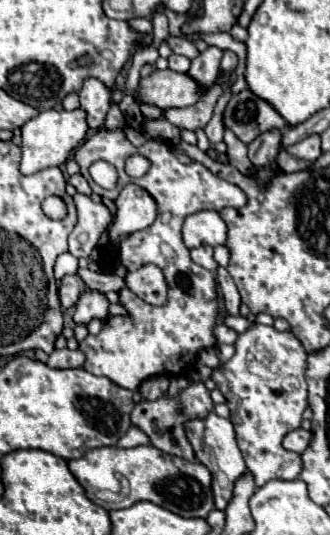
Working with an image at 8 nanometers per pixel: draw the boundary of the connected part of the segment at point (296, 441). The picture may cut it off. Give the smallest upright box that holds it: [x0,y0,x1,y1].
[284,428,312,452]

